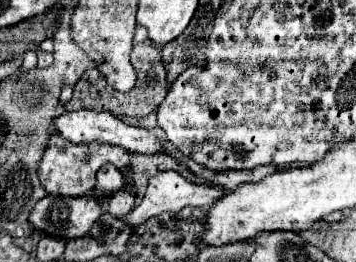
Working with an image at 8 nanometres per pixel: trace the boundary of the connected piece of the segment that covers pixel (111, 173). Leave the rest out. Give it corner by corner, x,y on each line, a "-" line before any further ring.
104,165
98,171
98,183
94,189
94,197
102,199
102,197
110,197
114,191
120,191
124,187
124,177
122,173
114,167
114,165

